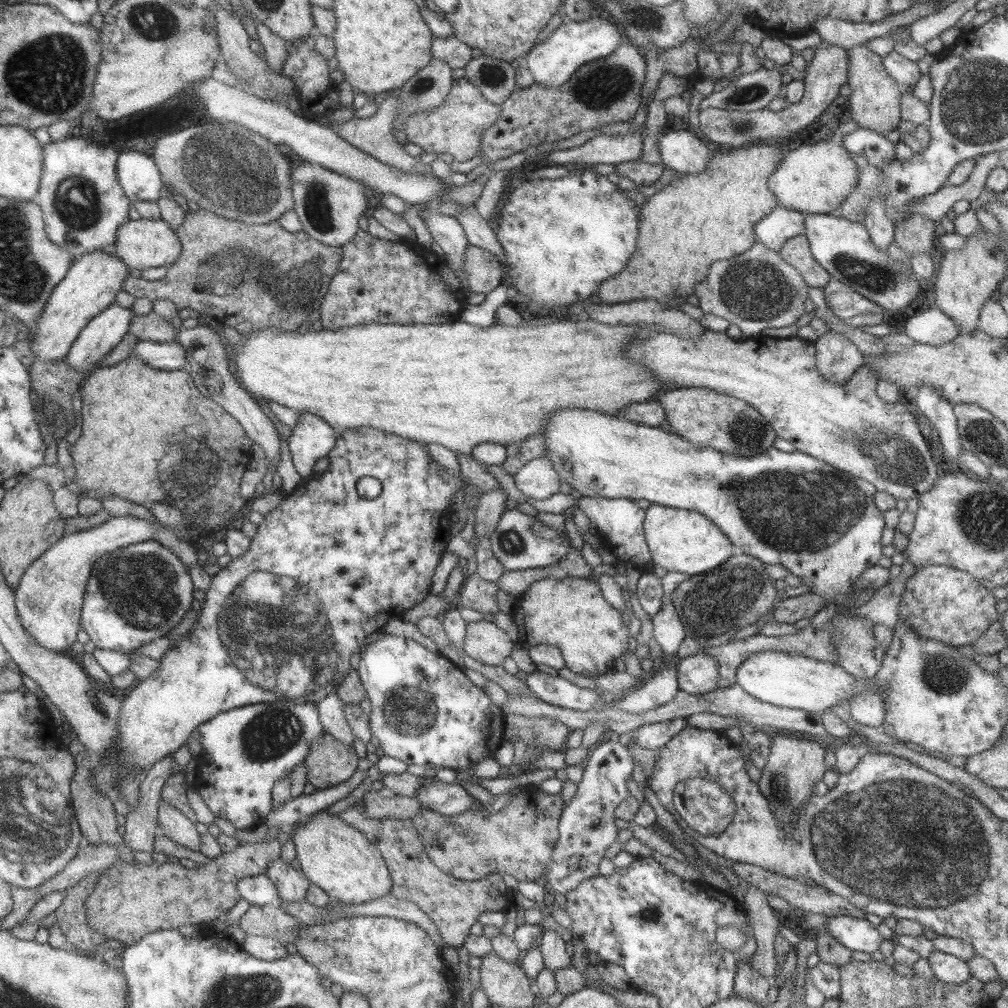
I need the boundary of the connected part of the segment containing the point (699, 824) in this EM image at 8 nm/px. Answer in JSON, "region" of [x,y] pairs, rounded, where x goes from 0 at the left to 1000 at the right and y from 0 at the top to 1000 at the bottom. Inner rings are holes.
{"region":[[[688,771],[684,774],[673,776],[669,780],[667,798],[674,811],[692,827],[696,829],[711,828],[720,823],[727,814],[729,798],[724,789],[718,786],[710,776],[698,774],[695,771]]]}

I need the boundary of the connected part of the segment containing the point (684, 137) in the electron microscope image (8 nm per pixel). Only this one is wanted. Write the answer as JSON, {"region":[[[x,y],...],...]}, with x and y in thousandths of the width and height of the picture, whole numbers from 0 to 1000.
{"region":[[[666,129],[656,134],[652,146],[660,165],[676,173],[697,171],[701,159],[707,155],[707,150],[699,145],[699,141],[695,141],[690,133],[680,129]]]}

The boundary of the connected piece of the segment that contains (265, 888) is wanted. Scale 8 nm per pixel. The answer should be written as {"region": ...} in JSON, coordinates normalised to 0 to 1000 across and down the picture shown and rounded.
{"region":[[[261,867],[241,870],[235,874],[233,881],[238,891],[244,893],[248,898],[274,898],[278,894],[275,881]]]}

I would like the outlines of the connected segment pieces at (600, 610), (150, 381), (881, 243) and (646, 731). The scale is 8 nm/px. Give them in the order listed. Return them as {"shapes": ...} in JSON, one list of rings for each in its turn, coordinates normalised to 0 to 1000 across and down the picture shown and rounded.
{"shapes":[[[[563,572],[529,577],[512,594],[505,609],[515,625],[515,637],[521,643],[535,639],[551,641],[559,652],[561,662],[574,670],[584,671],[584,673],[591,673],[593,670],[605,667],[608,655],[617,651],[624,641],[622,620],[618,619],[616,608],[600,596],[588,573]]],[[[126,353],[117,361],[90,368],[80,381],[78,389],[80,432],[69,442],[72,488],[90,489],[96,494],[120,492],[126,498],[139,500],[147,505],[151,499],[158,498],[168,500],[170,504],[176,504],[183,510],[205,504],[202,526],[217,524],[241,502],[244,495],[237,491],[237,476],[241,470],[246,469],[250,438],[229,411],[193,385],[186,369],[148,365],[138,355]]],[[[876,194],[864,196],[860,200],[860,208],[856,214],[856,224],[862,232],[862,238],[868,242],[870,248],[880,248],[880,244],[887,238],[887,223],[876,206]]],[[[667,712],[633,720],[630,725],[630,737],[636,742],[653,744],[662,734],[672,728],[677,722],[682,721],[679,712]]]]}

